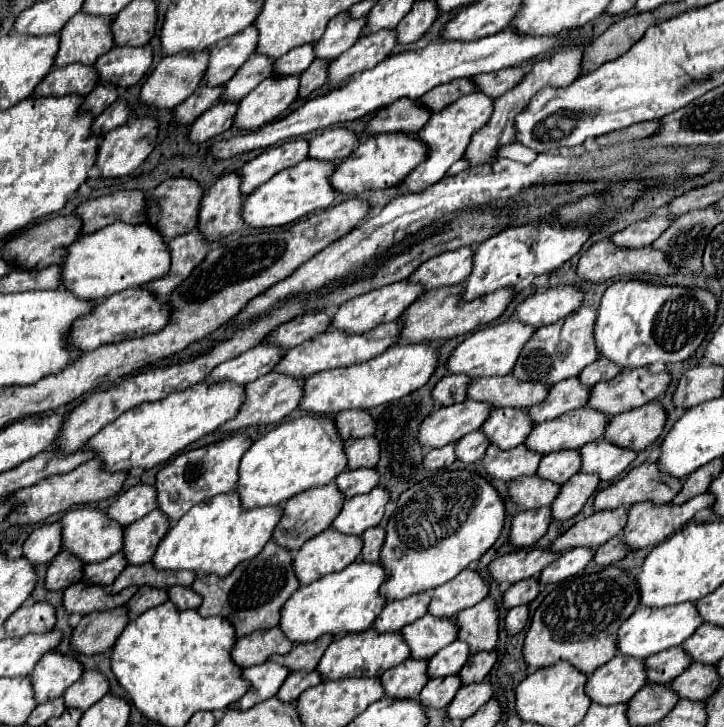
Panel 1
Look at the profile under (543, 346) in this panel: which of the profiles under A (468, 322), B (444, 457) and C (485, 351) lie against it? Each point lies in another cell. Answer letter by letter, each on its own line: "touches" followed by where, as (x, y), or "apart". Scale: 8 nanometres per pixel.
A: apart
B: apart
C: touches (522, 349)

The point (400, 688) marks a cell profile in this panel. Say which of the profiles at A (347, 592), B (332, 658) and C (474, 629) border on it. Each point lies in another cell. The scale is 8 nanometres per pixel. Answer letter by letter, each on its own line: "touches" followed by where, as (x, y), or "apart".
A: apart
B: touches (395, 666)
C: apart

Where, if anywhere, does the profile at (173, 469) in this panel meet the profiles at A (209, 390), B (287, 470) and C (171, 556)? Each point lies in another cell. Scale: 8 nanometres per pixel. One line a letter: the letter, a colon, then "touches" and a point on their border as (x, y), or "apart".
A: touches (172, 457)
B: touches (239, 465)
C: touches (199, 503)

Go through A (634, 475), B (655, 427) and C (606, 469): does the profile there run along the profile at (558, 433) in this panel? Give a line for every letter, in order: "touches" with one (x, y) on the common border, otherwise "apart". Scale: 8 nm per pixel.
A: apart
B: touches (605, 426)
C: touches (590, 441)

